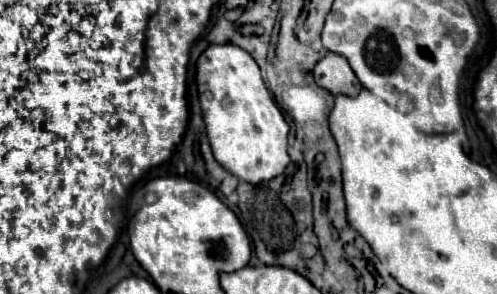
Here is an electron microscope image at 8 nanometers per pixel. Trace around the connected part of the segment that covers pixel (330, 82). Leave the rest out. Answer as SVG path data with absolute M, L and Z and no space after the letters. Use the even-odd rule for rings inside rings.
M327 52L315 66L313 70L317 86L329 90L333 96L337 94L347 94L347 96L357 96L361 92L361 82L357 80L355 72L351 70L347 58L335 52Z

